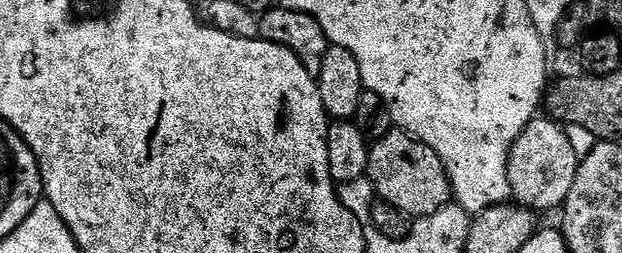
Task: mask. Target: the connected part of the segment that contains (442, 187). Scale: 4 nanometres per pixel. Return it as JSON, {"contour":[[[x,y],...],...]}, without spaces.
{"contour":[[[389,129],[378,143],[374,142],[370,146],[367,176],[381,203],[390,203],[395,210],[411,215],[410,217],[435,214],[448,207],[453,199],[453,184],[435,149],[400,129]]]}

